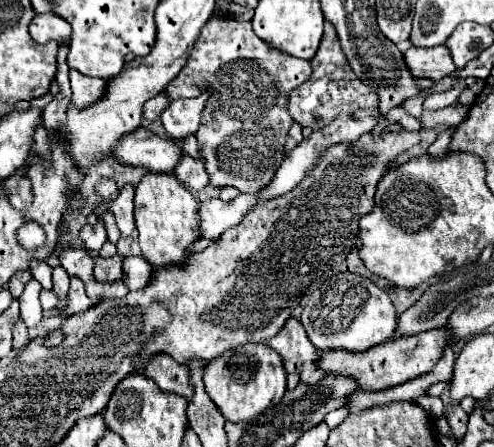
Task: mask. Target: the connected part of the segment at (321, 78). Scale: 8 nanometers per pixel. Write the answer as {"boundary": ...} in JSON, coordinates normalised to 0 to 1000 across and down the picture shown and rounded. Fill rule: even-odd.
{"boundary":[[[662,47],[658,51],[658,74],[646,101],[646,114],[638,119],[638,132],[630,132],[634,163],[630,172],[597,195],[585,213],[585,257],[609,280],[609,284],[630,284],[630,289],[650,289],[666,280],[682,257],[690,253],[715,253],[727,244],[747,244],[759,248],[763,266],[775,266],[775,257],[763,244],[763,213],[755,199],[735,190],[727,172],[711,159],[711,150],[698,136],[698,123],[690,114],[686,87],[678,78],[678,60]]]}

